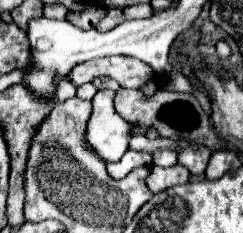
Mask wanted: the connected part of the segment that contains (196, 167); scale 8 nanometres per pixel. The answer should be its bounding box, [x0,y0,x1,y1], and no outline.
[179,144,211,176]

